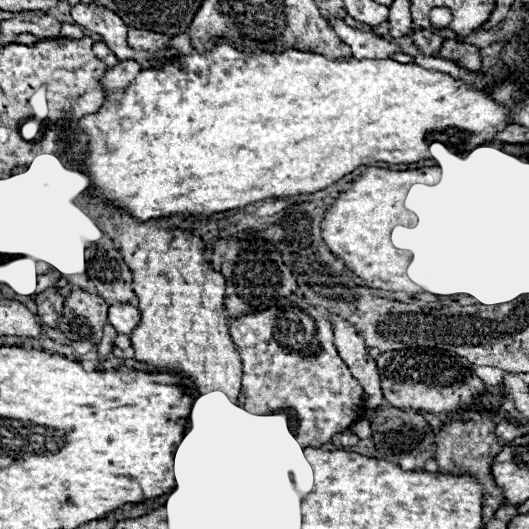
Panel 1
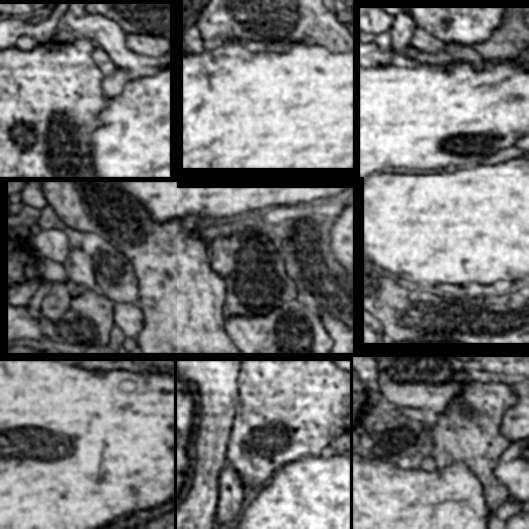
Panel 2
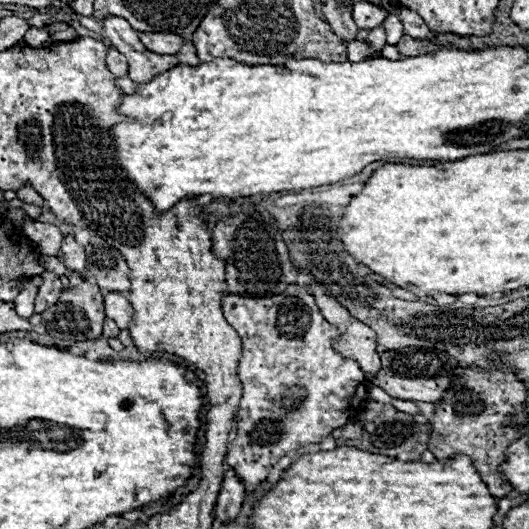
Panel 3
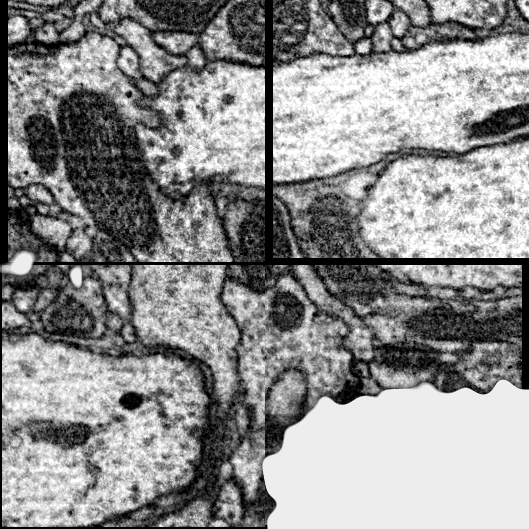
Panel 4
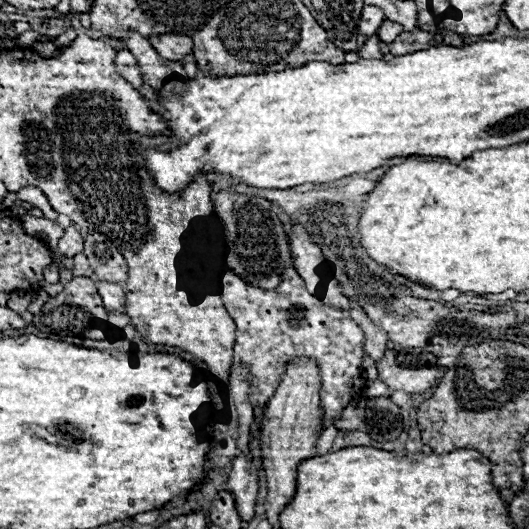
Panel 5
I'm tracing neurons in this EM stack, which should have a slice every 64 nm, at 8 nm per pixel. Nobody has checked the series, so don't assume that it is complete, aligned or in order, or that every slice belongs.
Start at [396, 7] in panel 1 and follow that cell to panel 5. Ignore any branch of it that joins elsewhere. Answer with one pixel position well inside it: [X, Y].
[389, 31]

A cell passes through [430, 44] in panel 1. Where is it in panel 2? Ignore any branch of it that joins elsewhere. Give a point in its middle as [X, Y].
[426, 41]

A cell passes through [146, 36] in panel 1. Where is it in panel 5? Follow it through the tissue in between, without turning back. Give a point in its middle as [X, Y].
[175, 47]

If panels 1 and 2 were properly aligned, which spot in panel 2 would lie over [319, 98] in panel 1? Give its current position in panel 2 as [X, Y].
[325, 89]

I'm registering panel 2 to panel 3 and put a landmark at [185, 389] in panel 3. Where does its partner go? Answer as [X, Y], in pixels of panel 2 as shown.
[182, 397]

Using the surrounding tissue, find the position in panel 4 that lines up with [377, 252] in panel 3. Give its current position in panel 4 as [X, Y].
[385, 245]

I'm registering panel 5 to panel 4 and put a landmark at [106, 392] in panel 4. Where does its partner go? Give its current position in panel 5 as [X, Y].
[104, 394]

